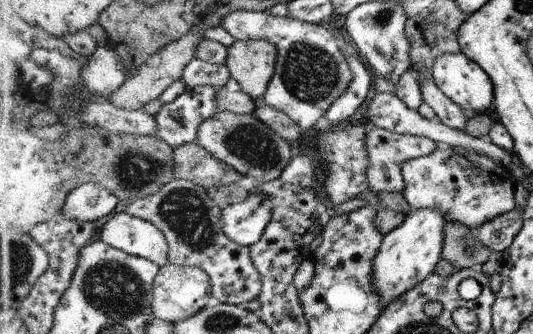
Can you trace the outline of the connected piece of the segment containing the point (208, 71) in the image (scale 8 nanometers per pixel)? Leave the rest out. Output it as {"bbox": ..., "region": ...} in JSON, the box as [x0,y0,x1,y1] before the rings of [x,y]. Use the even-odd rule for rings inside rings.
{"bbox":[183,58,232,89],"region":[[[196,58],[186,69],[183,81],[189,88],[211,86],[221,89],[232,84],[231,77],[232,75],[227,65],[215,65]]]}

